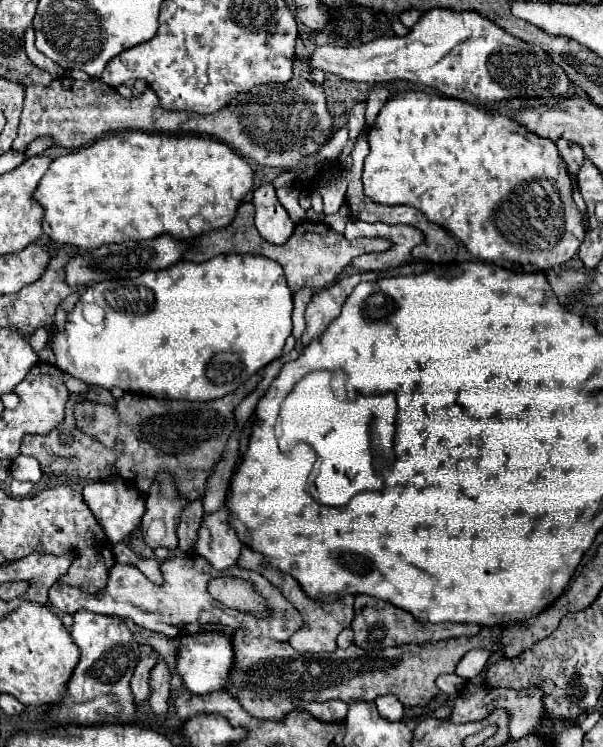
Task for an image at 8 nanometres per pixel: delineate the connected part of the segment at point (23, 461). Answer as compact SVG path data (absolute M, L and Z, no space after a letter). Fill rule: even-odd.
M18 454L12 460L10 474L14 476L14 480L32 480L32 482L38 482L42 478L42 470L40 470L36 458L26 456L26 454Z

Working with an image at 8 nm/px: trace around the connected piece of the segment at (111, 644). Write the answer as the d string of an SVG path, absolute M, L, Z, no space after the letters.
M76 612L70 636L80 650L80 660L72 670L62 700L50 704L44 714L42 728L60 726L102 726L102 724L128 724L134 720L136 706L130 692L130 678L140 660L140 644L118 616L102 616L92 612Z

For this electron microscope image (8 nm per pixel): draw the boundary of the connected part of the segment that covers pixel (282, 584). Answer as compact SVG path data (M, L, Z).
M244 546L242 552L240 552L240 558L238 558L236 566L238 566L238 568L246 568L246 570L258 570L260 574L264 574L264 578L268 578L276 588L280 588L282 594L284 594L284 598L286 598L288 602L292 602L292 606L300 612L304 626L302 626L300 630L296 630L296 632L290 636L290 640L288 640L290 646L292 646L294 650L310 652L310 654L336 650L336 636L340 634L342 628L350 626L350 622L352 622L352 618L354 618L354 606L352 606L352 604L354 604L354 596L344 596L342 600L330 602L330 604L326 604L326 602L314 602L314 600L310 600L310 598L302 592L302 588L298 586L298 582L296 582L292 576L280 572L278 568L262 566L260 562L262 562L260 554L256 554L254 550L248 550L248 548Z

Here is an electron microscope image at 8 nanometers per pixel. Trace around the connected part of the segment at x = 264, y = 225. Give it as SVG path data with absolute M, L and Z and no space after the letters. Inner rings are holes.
M262 184L254 192L254 206L260 236L270 244L284 244L292 236L296 224L276 198L276 188L272 184Z

